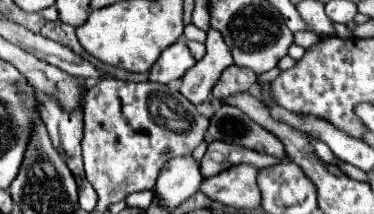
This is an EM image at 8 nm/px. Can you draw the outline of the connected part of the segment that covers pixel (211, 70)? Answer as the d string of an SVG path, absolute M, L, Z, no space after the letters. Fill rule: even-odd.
M210 29L206 39L206 55L182 77L180 93L194 105L208 101L220 73L232 63L234 61L232 61L232 53L228 45L224 43L224 39L220 37L216 29Z

